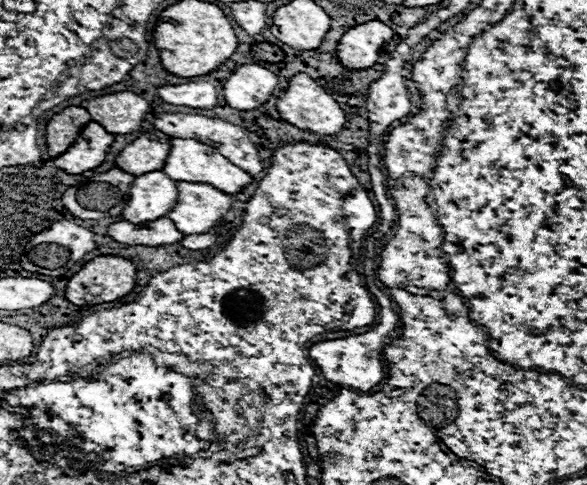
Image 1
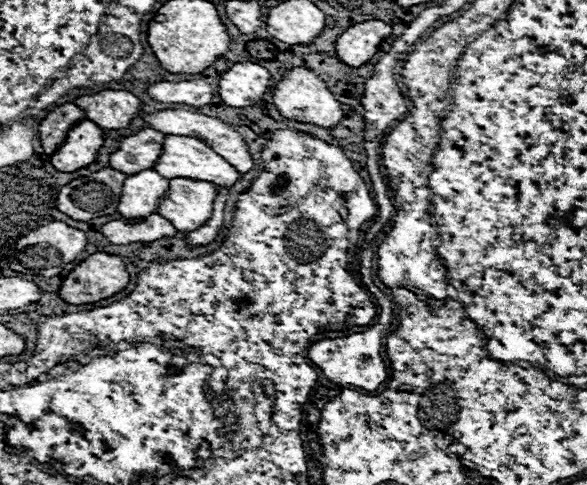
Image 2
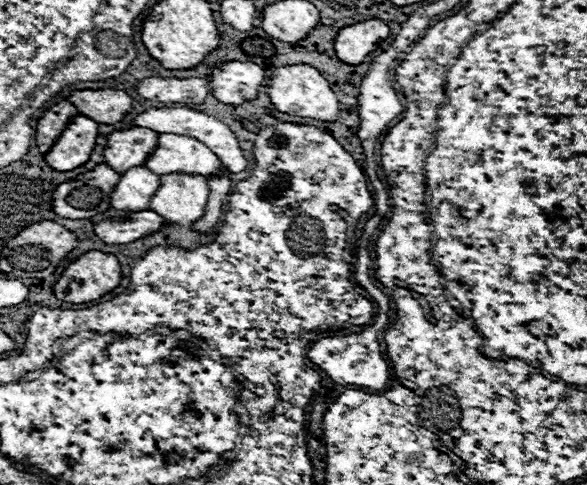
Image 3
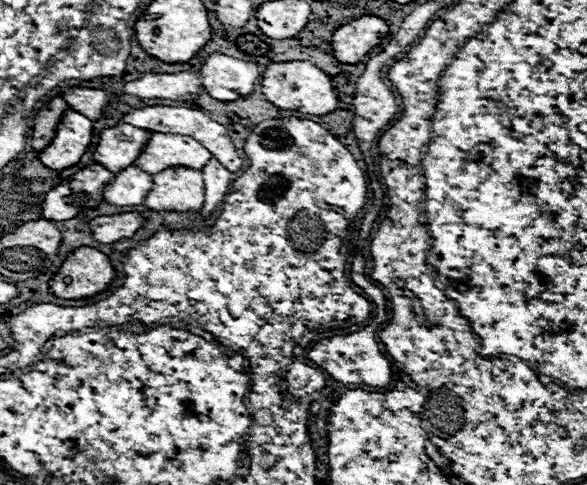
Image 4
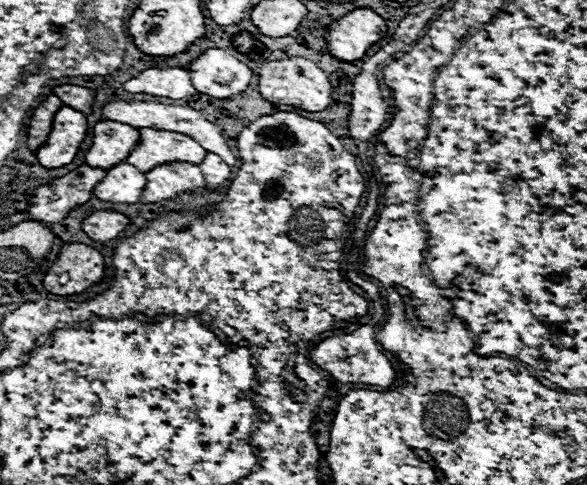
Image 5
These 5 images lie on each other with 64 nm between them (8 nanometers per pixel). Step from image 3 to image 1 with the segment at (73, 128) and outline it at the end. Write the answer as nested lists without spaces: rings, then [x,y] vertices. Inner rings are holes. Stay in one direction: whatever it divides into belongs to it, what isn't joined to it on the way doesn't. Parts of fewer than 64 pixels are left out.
[[[90,122],[78,136],[78,142],[72,144],[64,154],[54,158],[56,166],[68,174],[82,174],[98,168],[114,142],[114,136],[108,134],[98,122]]]

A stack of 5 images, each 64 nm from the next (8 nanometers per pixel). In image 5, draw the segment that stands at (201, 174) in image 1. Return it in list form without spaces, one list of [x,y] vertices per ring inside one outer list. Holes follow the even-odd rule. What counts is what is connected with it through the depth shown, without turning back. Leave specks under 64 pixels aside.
[[[140,128],[140,142],[128,156],[128,164],[136,166],[142,172],[150,172],[154,166],[168,162],[200,164],[206,154],[208,152],[190,136],[154,128]]]

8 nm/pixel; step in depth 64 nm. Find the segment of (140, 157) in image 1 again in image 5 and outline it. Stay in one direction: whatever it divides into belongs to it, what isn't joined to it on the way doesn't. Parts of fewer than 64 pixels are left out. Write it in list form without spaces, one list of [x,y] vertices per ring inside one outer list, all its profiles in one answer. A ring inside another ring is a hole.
[[[98,122],[94,126],[94,144],[86,152],[86,164],[94,168],[112,168],[126,162],[130,152],[138,146],[140,132],[122,122]]]

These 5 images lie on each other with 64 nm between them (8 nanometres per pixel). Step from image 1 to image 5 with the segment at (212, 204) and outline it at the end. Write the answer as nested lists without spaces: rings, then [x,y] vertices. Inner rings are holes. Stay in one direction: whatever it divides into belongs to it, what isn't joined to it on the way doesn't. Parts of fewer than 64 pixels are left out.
[[[186,162],[156,166],[156,170],[150,170],[146,178],[148,186],[144,188],[144,198],[140,200],[144,204],[170,200],[180,194],[190,194],[192,190],[204,190],[204,176],[200,166],[192,166]]]

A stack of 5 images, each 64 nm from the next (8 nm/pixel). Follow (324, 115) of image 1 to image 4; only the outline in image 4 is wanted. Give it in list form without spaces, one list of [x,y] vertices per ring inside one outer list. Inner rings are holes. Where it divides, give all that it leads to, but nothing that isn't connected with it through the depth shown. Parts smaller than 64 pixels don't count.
[[[302,60],[268,64],[262,76],[262,94],[268,98],[268,102],[278,106],[280,110],[300,110],[302,108],[302,114],[312,114],[312,116],[330,114],[338,106],[330,78],[314,64],[302,62]]]

